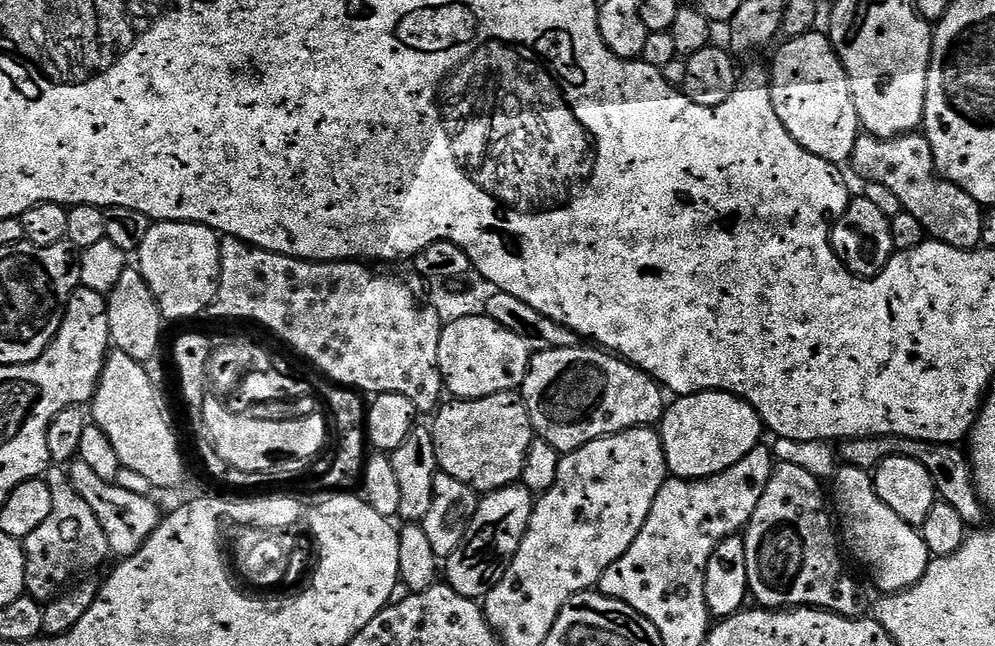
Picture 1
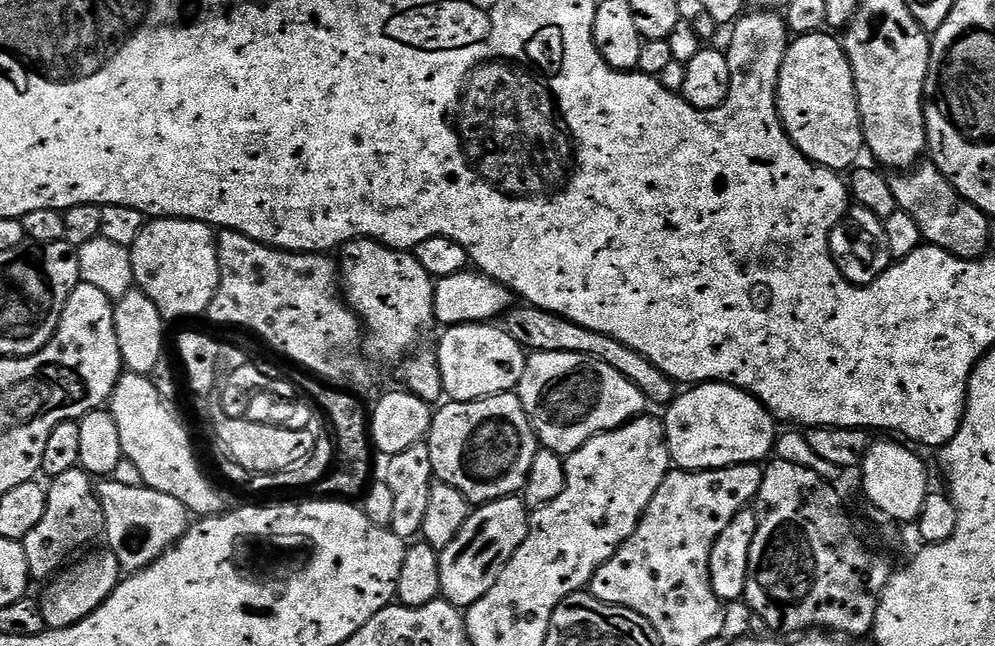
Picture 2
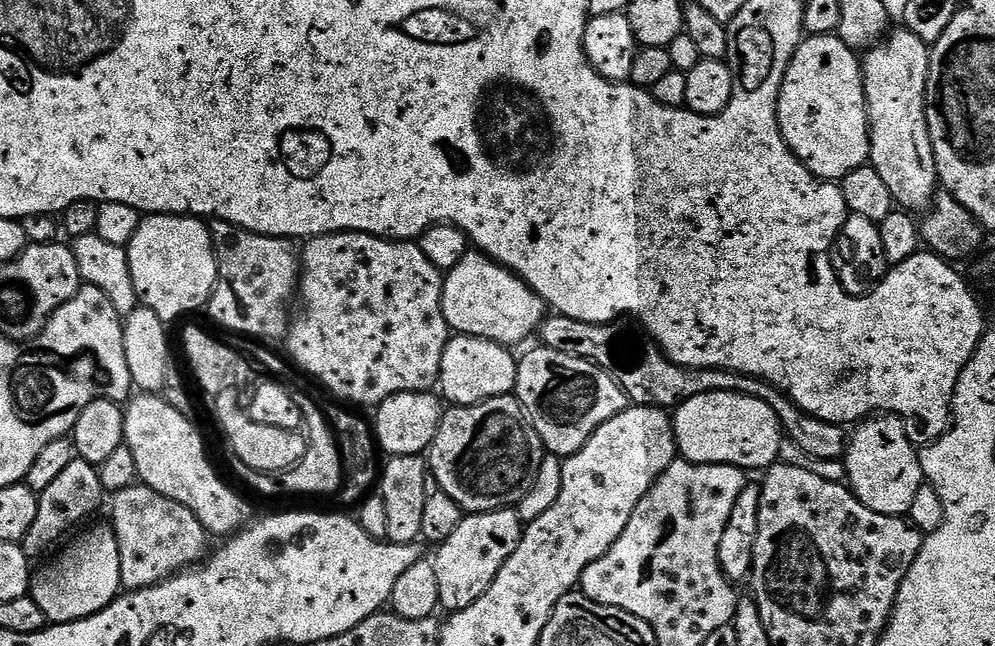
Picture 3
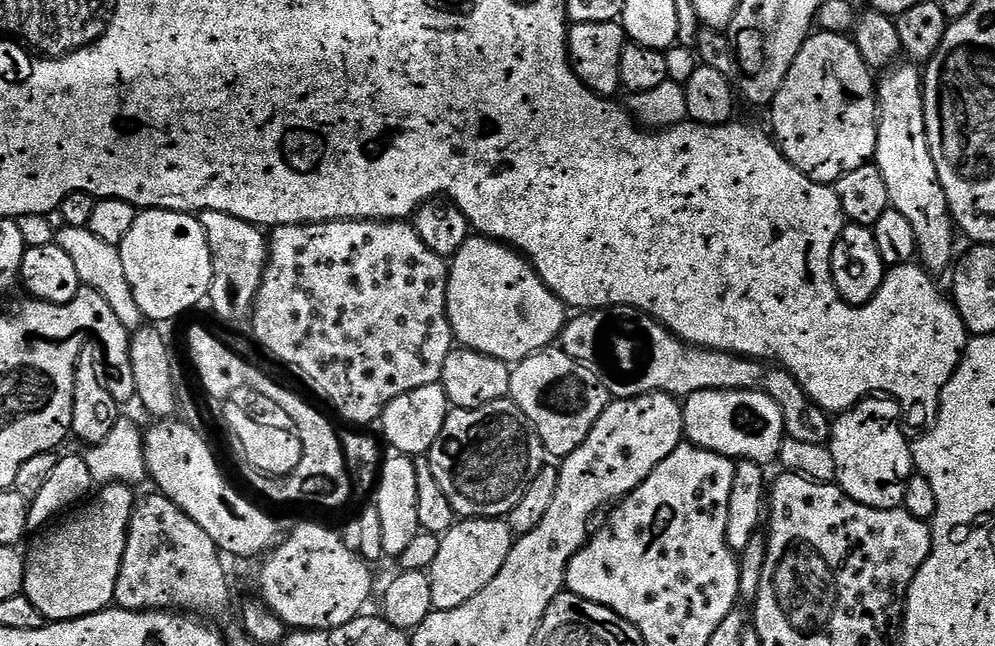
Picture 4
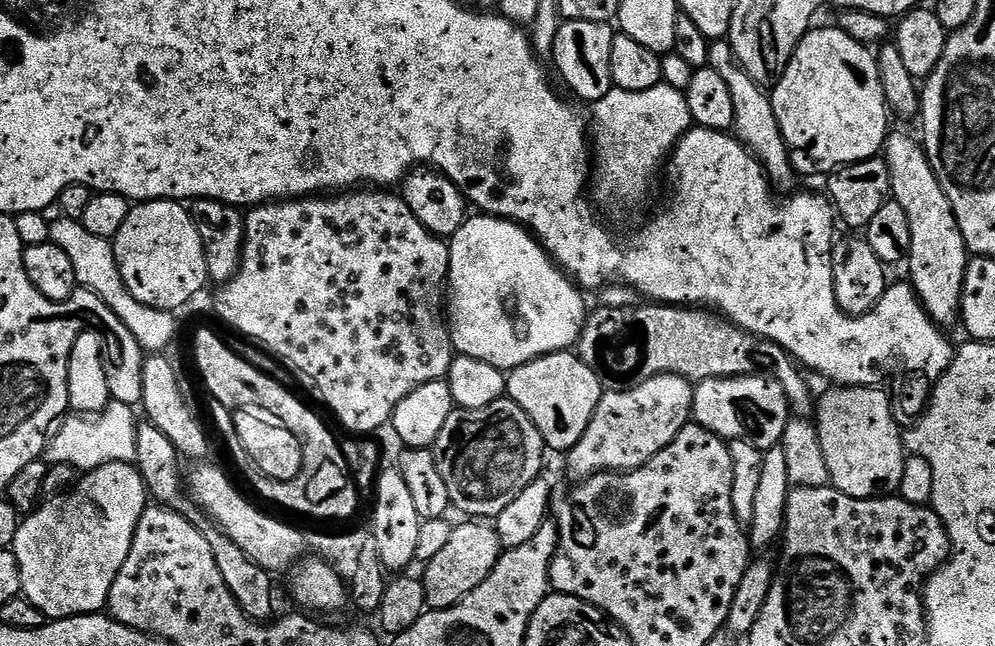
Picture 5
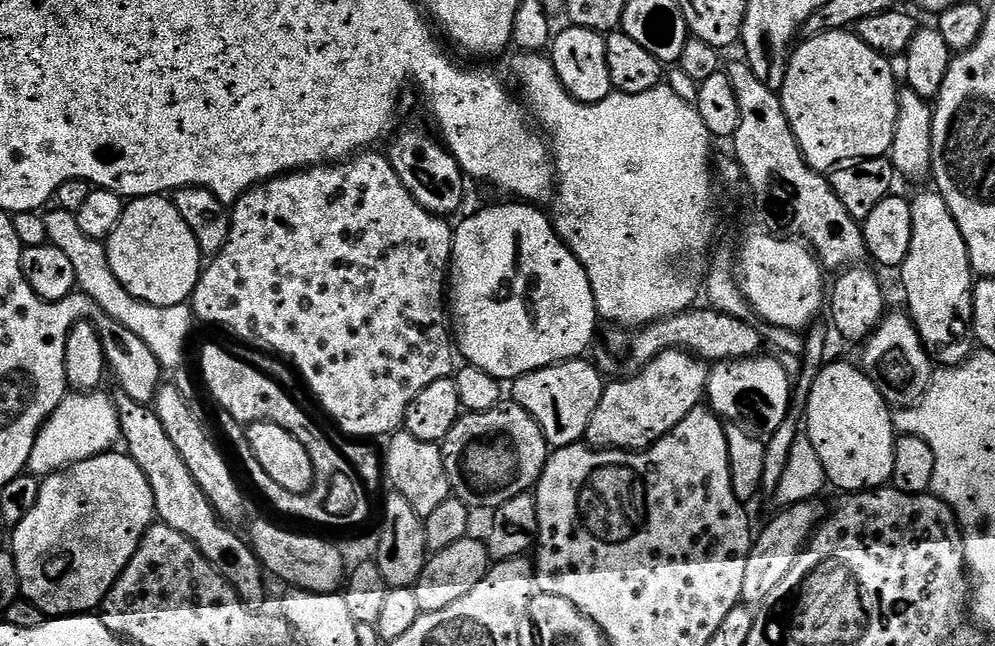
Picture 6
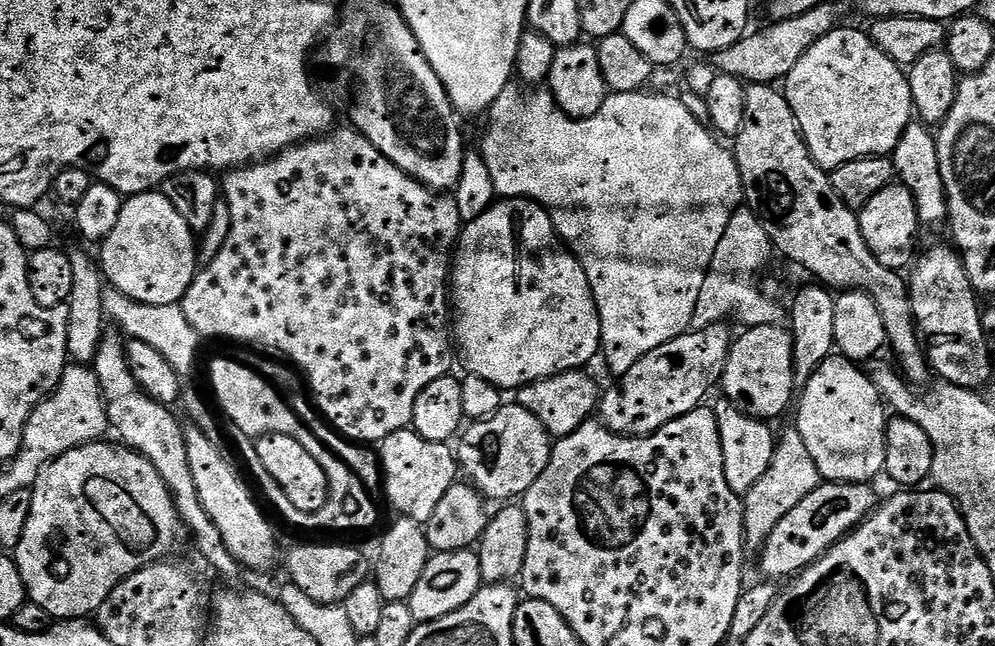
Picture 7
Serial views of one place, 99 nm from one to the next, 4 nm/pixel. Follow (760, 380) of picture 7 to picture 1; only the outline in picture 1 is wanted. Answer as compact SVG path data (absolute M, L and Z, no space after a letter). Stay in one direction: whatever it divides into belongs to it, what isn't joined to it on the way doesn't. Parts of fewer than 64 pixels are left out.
M699 392L693 396L682 396L665 407L664 415L660 417L658 431L664 447L664 457L668 463L669 473L677 480L705 480L708 476L717 476L730 466L742 462L750 454L750 450L761 447L760 435L765 435L766 429L760 420L760 415L752 404L739 400L730 392Z

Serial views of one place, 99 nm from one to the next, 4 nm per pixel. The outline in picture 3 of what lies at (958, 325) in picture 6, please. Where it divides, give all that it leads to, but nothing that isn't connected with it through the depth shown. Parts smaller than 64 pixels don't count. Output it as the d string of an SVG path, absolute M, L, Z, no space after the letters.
M897 26L862 56L864 93L868 103L870 167L878 170L893 201L904 210L927 209L938 191L934 146L930 142L924 109L929 55L929 45L924 44L918 34Z

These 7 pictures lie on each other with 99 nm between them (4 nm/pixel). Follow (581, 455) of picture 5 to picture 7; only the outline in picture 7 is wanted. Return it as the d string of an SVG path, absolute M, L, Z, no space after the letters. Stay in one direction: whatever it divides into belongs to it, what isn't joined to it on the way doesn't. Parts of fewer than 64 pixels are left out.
M723 322L706 326L705 329L689 330L683 336L658 346L658 350L650 350L650 354L634 362L634 366L630 366L626 374L618 377L616 385L609 392L607 389L601 395L598 405L599 419L619 436L649 436L666 426L666 422L674 422L682 418L682 414L690 414L690 410L701 407L707 401L704 399L707 398L708 391L715 384L717 387L721 383L726 358L734 343L734 332L727 326L728 324Z

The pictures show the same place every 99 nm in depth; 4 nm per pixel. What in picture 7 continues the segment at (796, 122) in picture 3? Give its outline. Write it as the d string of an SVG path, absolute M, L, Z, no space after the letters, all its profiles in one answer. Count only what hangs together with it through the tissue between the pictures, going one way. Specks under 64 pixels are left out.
M838 26L830 34L826 34L826 38L818 38L818 42L814 42L814 46L810 46L810 50L806 50L806 54L802 54L802 58L798 58L798 66L794 66L794 70L790 70L788 77L782 81L784 97L790 102L790 110L794 114L796 125L800 127L800 134L804 138L808 153L812 155L814 162L825 170L837 168L863 156L888 156L898 146L906 126L913 123L914 120L912 91L905 69L901 65L895 64L886 54L882 54L882 50L878 50L878 46L872 41L872 37L867 31L859 32L856 28L844 27Z

